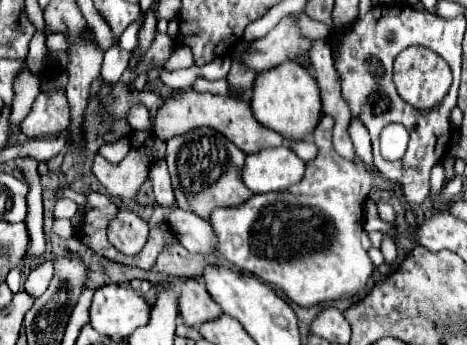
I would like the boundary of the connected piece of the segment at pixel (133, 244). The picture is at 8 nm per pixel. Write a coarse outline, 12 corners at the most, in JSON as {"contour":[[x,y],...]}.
{"contour":[[120,209],[108,241],[126,255],[146,245],[148,223]]}

